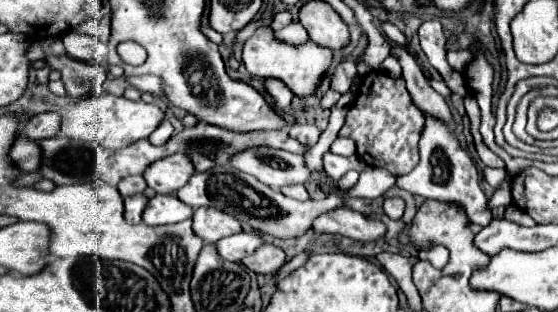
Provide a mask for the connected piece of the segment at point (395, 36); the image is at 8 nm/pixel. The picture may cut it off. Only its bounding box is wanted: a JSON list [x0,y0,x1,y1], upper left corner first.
[383,22,407,44]

